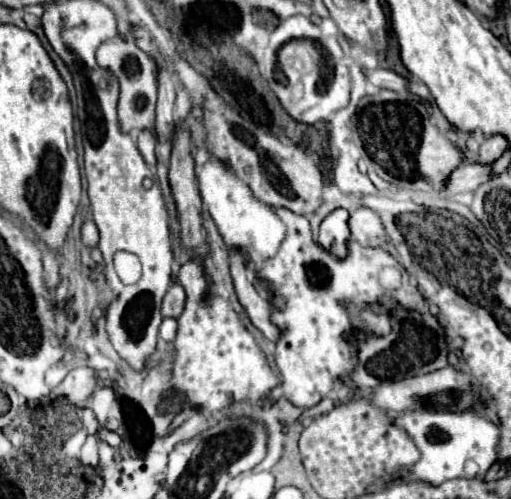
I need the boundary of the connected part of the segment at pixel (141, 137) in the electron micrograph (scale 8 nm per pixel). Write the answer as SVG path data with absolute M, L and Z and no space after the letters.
M141 131L137 133L137 147L145 159L147 165L155 165L155 135L151 131Z

